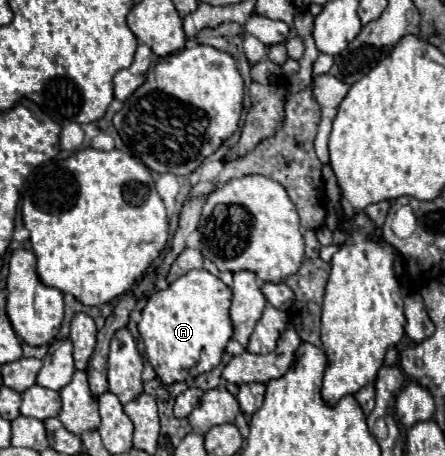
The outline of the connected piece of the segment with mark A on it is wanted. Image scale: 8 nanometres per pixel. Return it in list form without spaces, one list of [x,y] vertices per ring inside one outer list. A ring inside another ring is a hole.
[[[204,269],[188,271],[170,283],[168,289],[154,291],[148,297],[138,332],[145,346],[144,356],[164,385],[186,381],[188,375],[196,377],[218,367],[226,343],[232,337],[232,321],[228,315],[230,299],[232,291]]]

